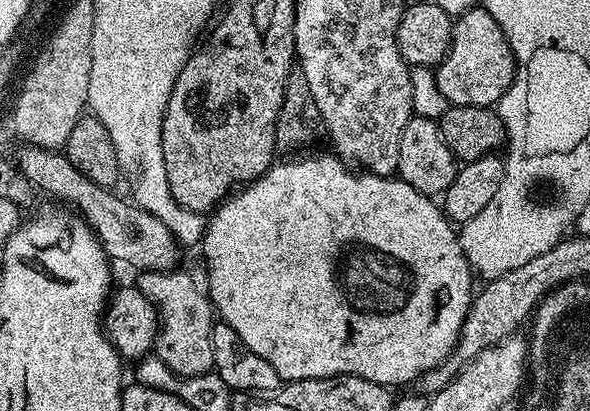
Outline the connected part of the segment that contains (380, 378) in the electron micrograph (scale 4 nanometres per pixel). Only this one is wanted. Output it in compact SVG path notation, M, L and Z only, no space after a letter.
M318 152L282 160L286 162L275 161L265 174L231 193L226 201L209 215L204 235L204 286L208 297L217 317L229 324L236 336L240 336L240 340L244 340L244 344L252 348L252 352L256 352L256 356L264 356L264 360L268 360L268 364L276 368L283 383L309 378L338 378L342 374L372 380L387 388L402 386L405 382L417 383L423 374L436 369L454 351L476 290L476 278L464 256L462 245L458 243L455 227L433 197L421 194L400 177L382 178L379 174L355 172L333 152L314 153Z

